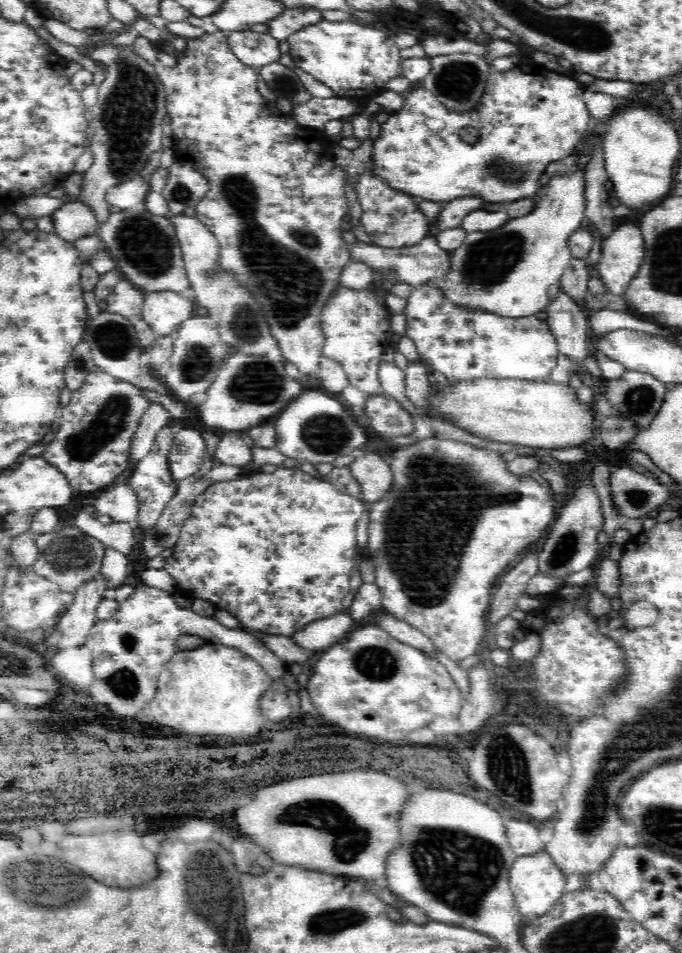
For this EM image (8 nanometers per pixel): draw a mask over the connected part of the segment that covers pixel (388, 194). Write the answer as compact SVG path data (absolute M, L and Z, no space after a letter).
M372 166L366 168L366 174L357 178L355 192L362 207L359 233L367 241L384 248L399 249L418 244L428 235L428 220L418 208L416 199L394 187L386 186L382 179L375 175Z

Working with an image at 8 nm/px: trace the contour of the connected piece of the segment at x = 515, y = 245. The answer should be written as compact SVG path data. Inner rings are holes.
M585 91L583 100L592 120L590 132L573 154L576 156L576 170L568 174L551 177L549 183L538 192L539 195L537 195L534 208L526 216L510 218L506 224L496 228L496 230L467 234L466 241L463 242L462 246L451 252L450 265L445 275L441 279L429 283L434 287L438 287L442 291L442 295L450 298L456 305L466 307L466 309L470 309L470 312L474 309L482 309L492 314L514 319L536 315L537 312L545 311L546 307L549 306L551 298L548 297L548 288L552 284L558 284L573 257L568 246L568 240L577 229L584 226L586 221L584 175L585 169L591 160L591 153L588 150L596 144L599 126L605 126L606 132L606 124L610 122L615 110L622 108L622 99L610 94L606 95L604 92Z

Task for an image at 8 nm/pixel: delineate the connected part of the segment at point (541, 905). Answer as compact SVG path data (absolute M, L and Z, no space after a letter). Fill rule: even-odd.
M546 850L518 857L512 864L509 874L509 885L516 907L526 919L550 912L550 909L554 908L560 900L560 896L565 893L567 880L565 873L561 871L559 865L554 862Z

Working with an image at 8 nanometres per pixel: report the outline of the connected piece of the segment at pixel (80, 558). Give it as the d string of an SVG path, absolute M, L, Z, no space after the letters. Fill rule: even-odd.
M76 526L61 527L54 532L37 535L35 543L39 554L31 570L36 576L55 583L62 593L74 594L83 582L100 573L104 550L106 550L105 544L82 532Z

